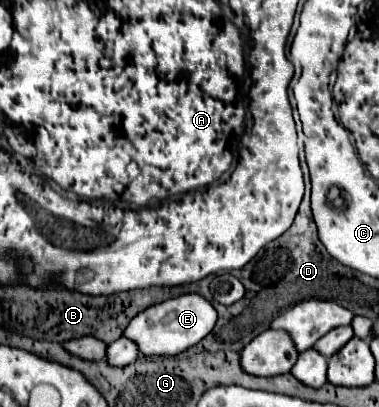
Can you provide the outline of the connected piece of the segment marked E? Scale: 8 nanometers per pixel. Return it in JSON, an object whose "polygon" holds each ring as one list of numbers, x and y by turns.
{"polygon":[[182,294,136,314,122,336,132,340,142,356,176,356,186,348,198,344,208,332,212,332,214,324,216,310,210,302,206,302,198,294]]}

